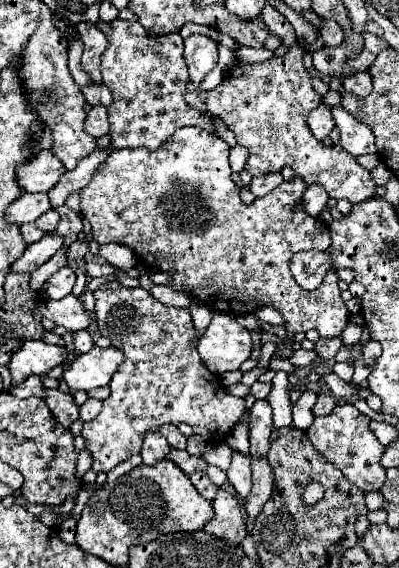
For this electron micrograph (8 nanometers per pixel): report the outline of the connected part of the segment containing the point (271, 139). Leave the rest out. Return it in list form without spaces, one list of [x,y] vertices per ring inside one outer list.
[[[295,43],[283,57],[243,67],[235,61],[231,71],[223,77],[223,83],[199,97],[205,101],[209,113],[219,115],[227,123],[235,133],[237,143],[249,149],[251,157],[247,159],[245,169],[249,169],[253,177],[277,173],[289,165],[309,185],[321,183],[333,199],[347,199],[353,205],[369,201],[369,197],[377,197],[373,175],[345,149],[325,147],[307,127],[307,115],[321,103],[321,97],[313,89],[311,73],[303,65],[303,51],[305,47]]]

